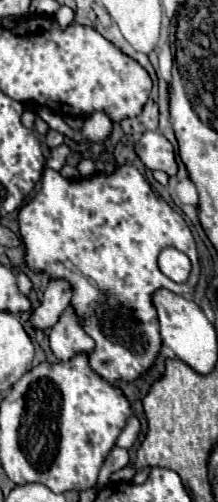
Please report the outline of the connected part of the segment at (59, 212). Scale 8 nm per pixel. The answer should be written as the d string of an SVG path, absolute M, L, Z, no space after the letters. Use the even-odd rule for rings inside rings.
M120 166L110 174L94 172L78 180L66 180L60 172L44 168L40 190L18 212L18 226L28 268L48 274L50 278L66 278L66 282L74 286L72 306L78 310L78 318L82 318L82 328L96 342L94 350L88 354L90 368L108 382L134 382L144 376L154 366L162 346L158 314L152 302L154 292L166 288L174 294L188 296L194 294L200 278L194 236L184 218L152 192L150 184L134 166ZM168 246L184 252L192 262L192 276L186 284L176 284L156 270L158 254Z

